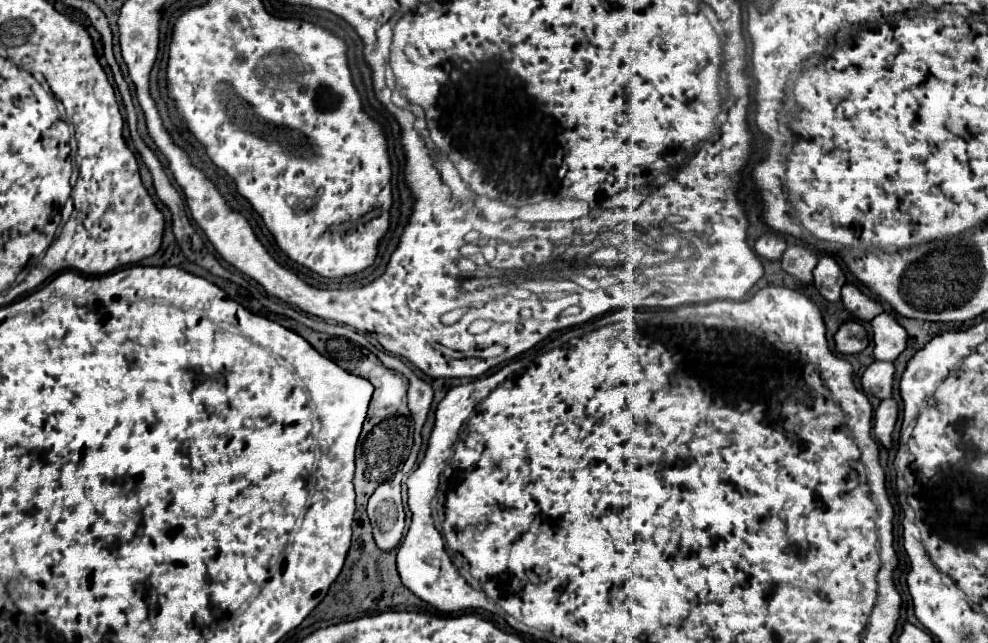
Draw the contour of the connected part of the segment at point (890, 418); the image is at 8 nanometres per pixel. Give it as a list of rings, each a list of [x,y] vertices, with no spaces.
[[[892,398],[880,402],[876,414],[874,414],[874,438],[884,448],[890,448],[892,444],[892,430],[898,420],[898,406]]]

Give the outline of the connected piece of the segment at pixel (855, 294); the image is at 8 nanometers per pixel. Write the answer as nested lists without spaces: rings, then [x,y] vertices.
[[[844,284],[842,304],[856,320],[864,320],[864,322],[870,322],[874,316],[878,316],[882,312],[882,304],[870,296],[866,296],[854,284]]]

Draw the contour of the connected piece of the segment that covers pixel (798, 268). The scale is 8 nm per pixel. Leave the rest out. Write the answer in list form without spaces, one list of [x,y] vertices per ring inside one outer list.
[[[790,246],[782,256],[782,270],[804,284],[812,282],[812,270],[818,262],[816,254],[804,246]]]

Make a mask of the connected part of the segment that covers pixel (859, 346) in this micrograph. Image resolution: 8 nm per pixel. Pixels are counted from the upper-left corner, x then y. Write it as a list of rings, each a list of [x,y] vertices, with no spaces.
[[[850,320],[838,328],[834,342],[836,342],[838,354],[860,354],[868,346],[868,334],[862,324],[858,324],[856,320]]]

